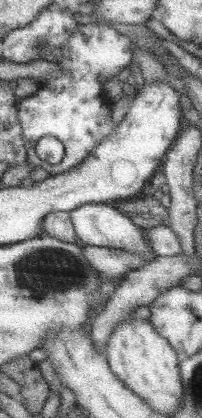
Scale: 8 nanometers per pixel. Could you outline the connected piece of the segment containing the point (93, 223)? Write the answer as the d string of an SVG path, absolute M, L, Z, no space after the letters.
M90 203L78 207L78 209L71 211L71 217L79 239L85 244L128 249L128 251L134 251L134 253L142 253L146 257L146 264L152 263L158 257L156 252L150 252L150 246L144 240L144 233L140 230L140 226L130 219L128 213L113 207L109 203Z

